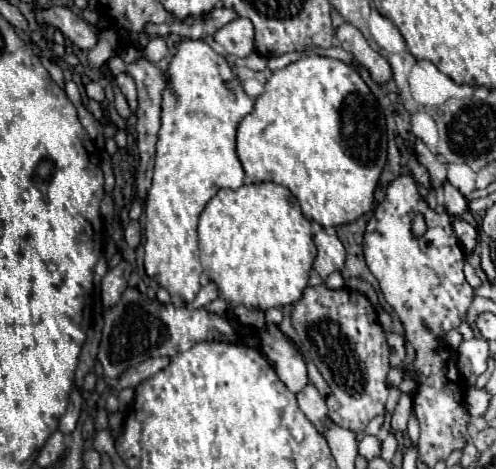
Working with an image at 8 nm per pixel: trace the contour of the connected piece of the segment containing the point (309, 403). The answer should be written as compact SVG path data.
M306 385L298 395L298 407L304 411L304 415L318 427L318 431L324 431L324 419L328 417L328 409L320 393L316 391L314 385Z

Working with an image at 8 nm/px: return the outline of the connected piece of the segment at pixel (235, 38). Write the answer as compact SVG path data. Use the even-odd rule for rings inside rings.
M238 17L224 25L222 29L218 29L214 33L214 39L224 47L228 55L234 55L238 59L254 51L254 27L250 19L244 17Z

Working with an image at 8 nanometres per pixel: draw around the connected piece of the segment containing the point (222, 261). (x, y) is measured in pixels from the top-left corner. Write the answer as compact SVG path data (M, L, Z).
M250 183L240 189L220 189L204 207L197 227L200 245L200 263L208 277L216 283L222 299L232 305L244 305L248 309L272 309L294 305L302 299L308 285L310 269L316 257L316 245L312 241L310 221L302 215L296 197L276 183Z

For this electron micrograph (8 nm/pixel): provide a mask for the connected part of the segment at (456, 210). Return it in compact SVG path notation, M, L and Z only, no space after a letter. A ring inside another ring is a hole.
M446 183L444 185L444 207L446 207L448 215L460 219L462 213L468 211L468 201L458 189L454 189L450 183Z

